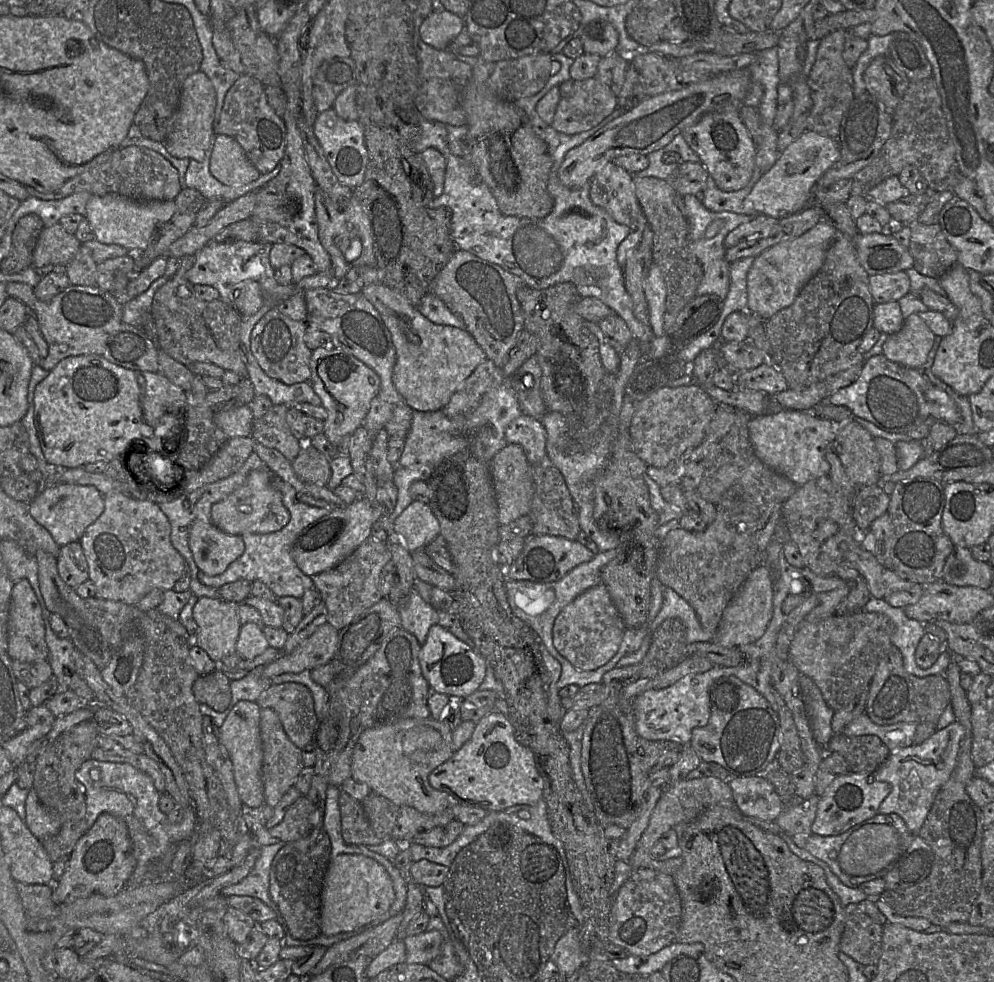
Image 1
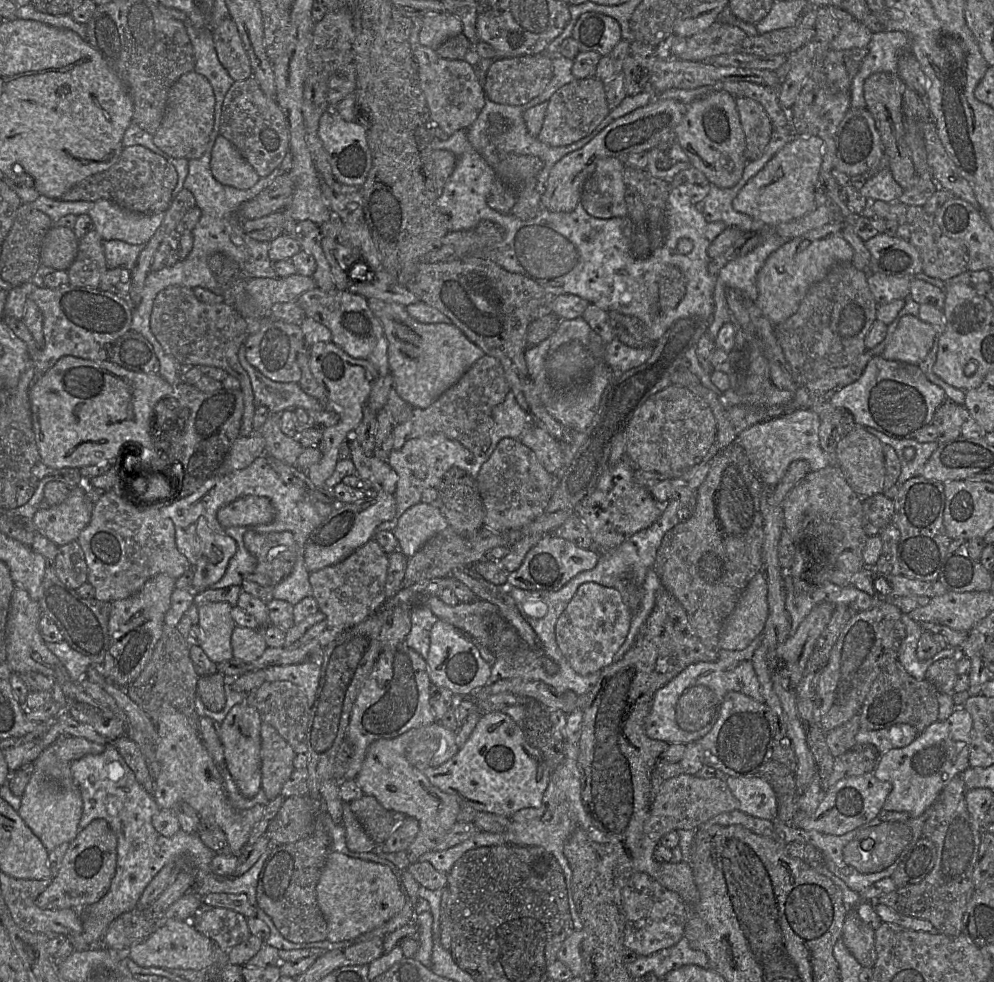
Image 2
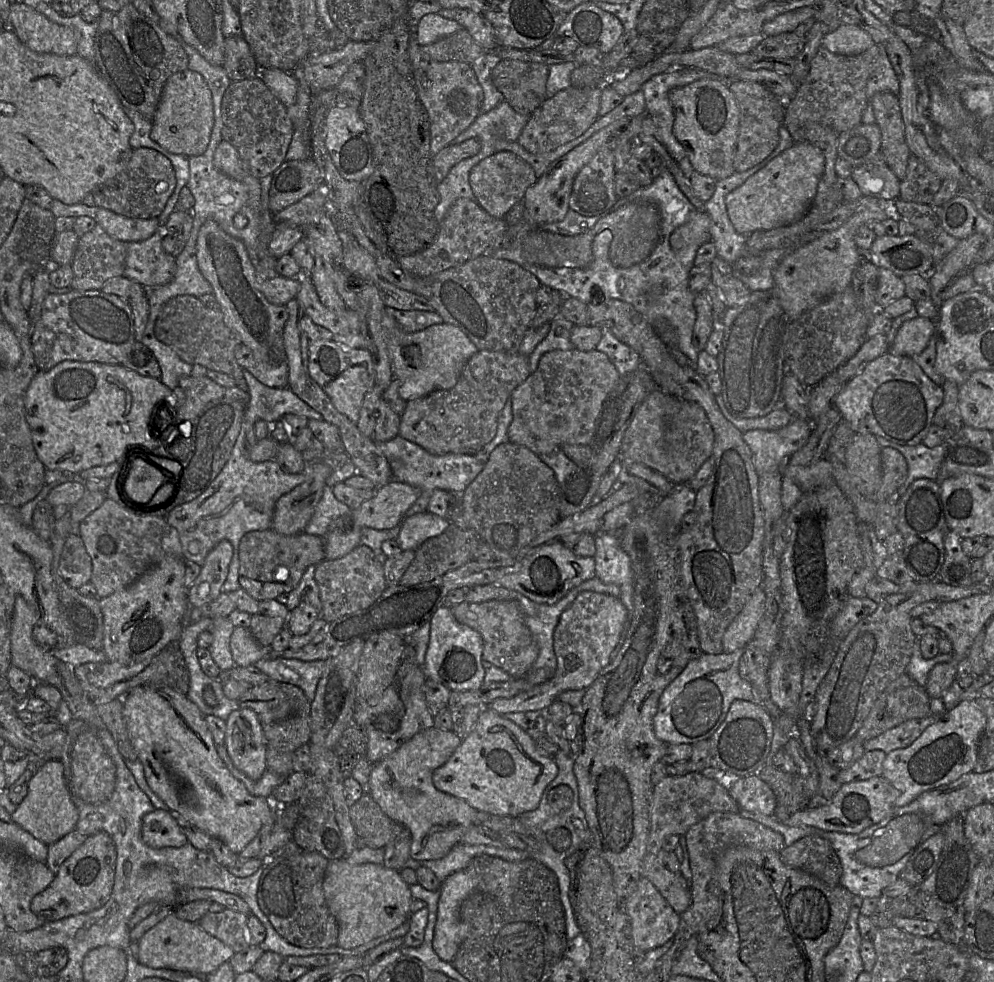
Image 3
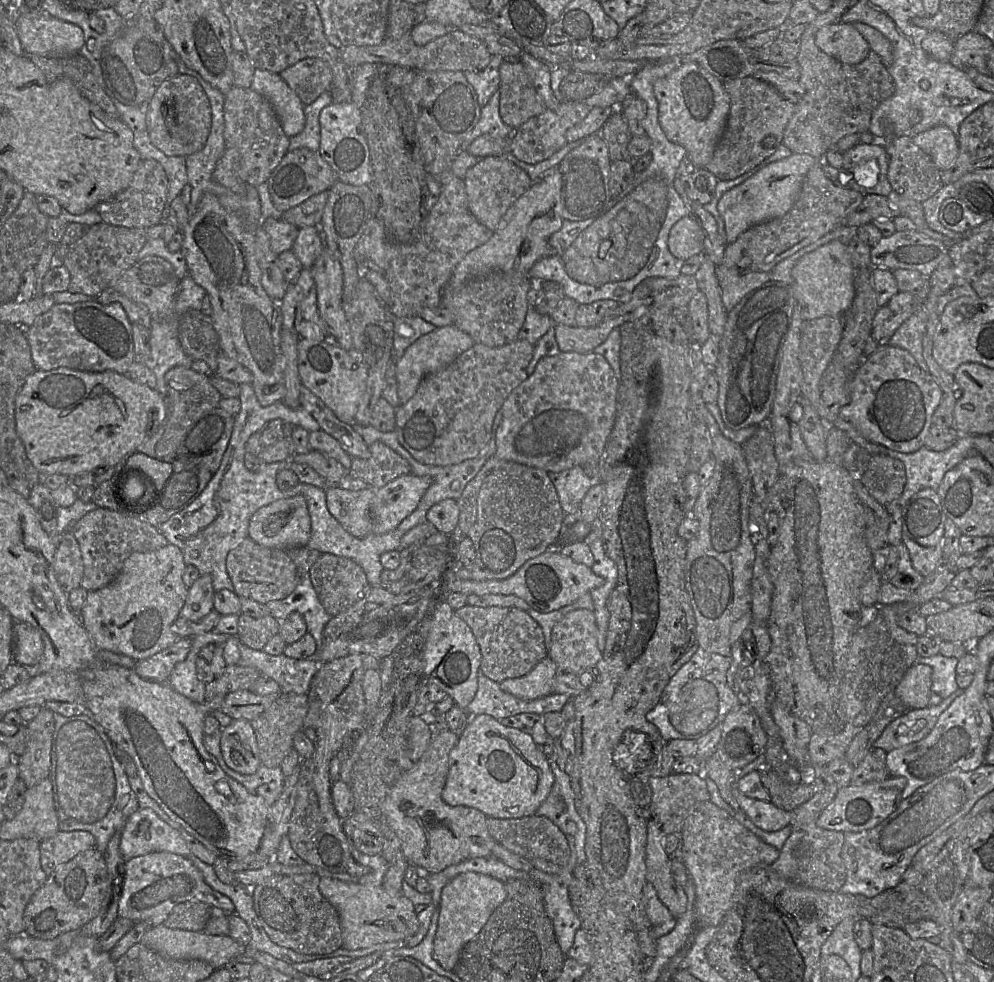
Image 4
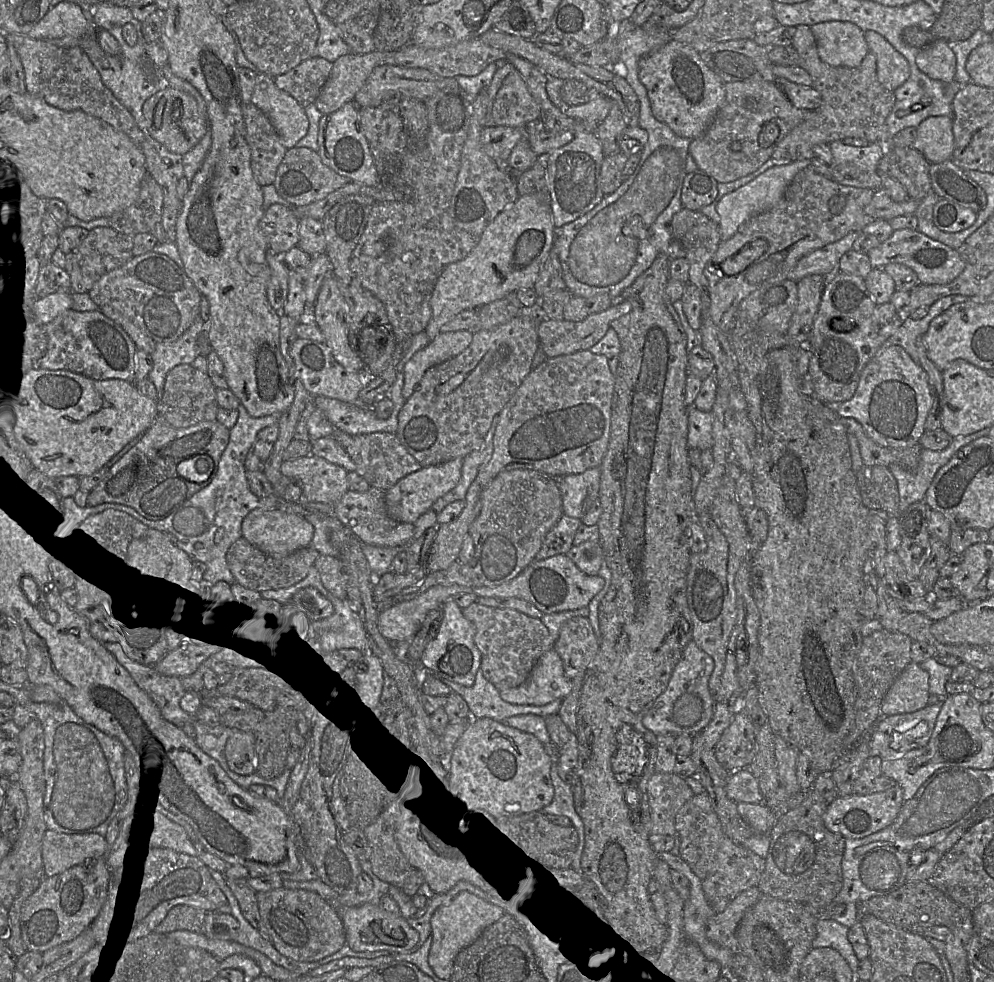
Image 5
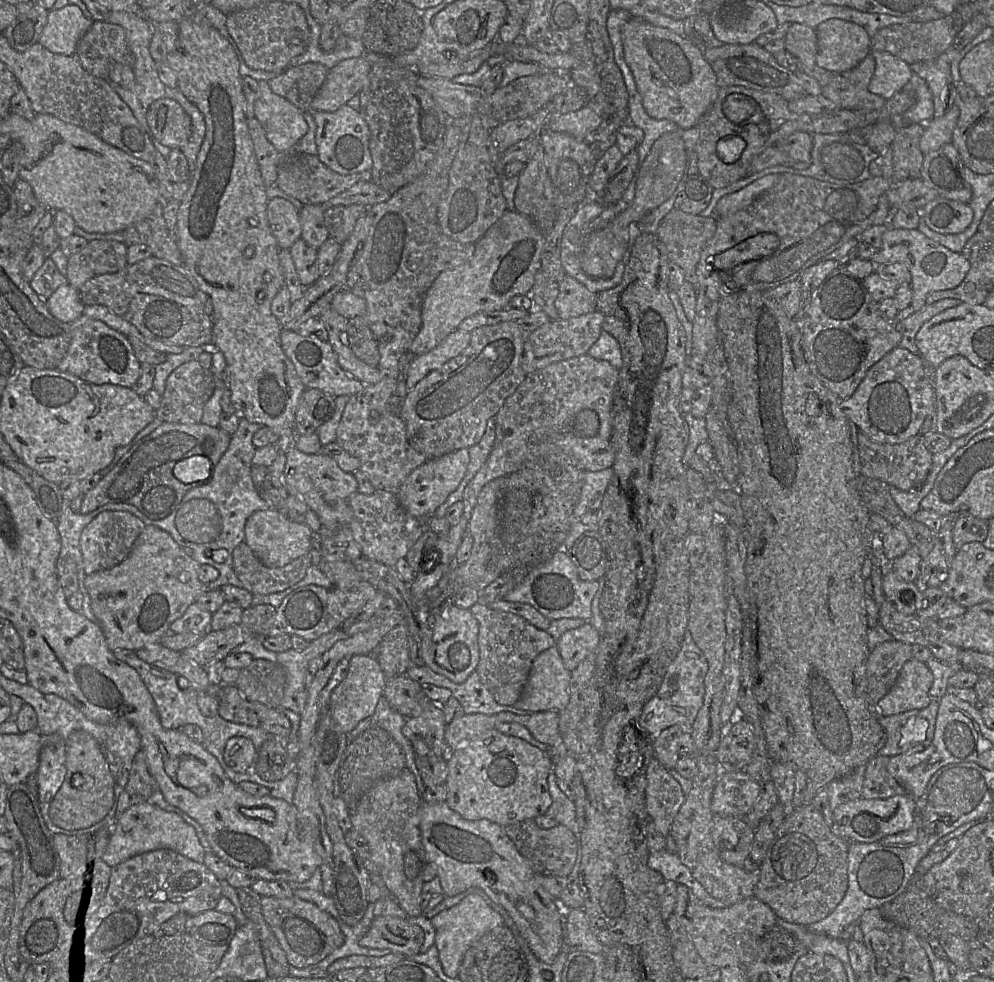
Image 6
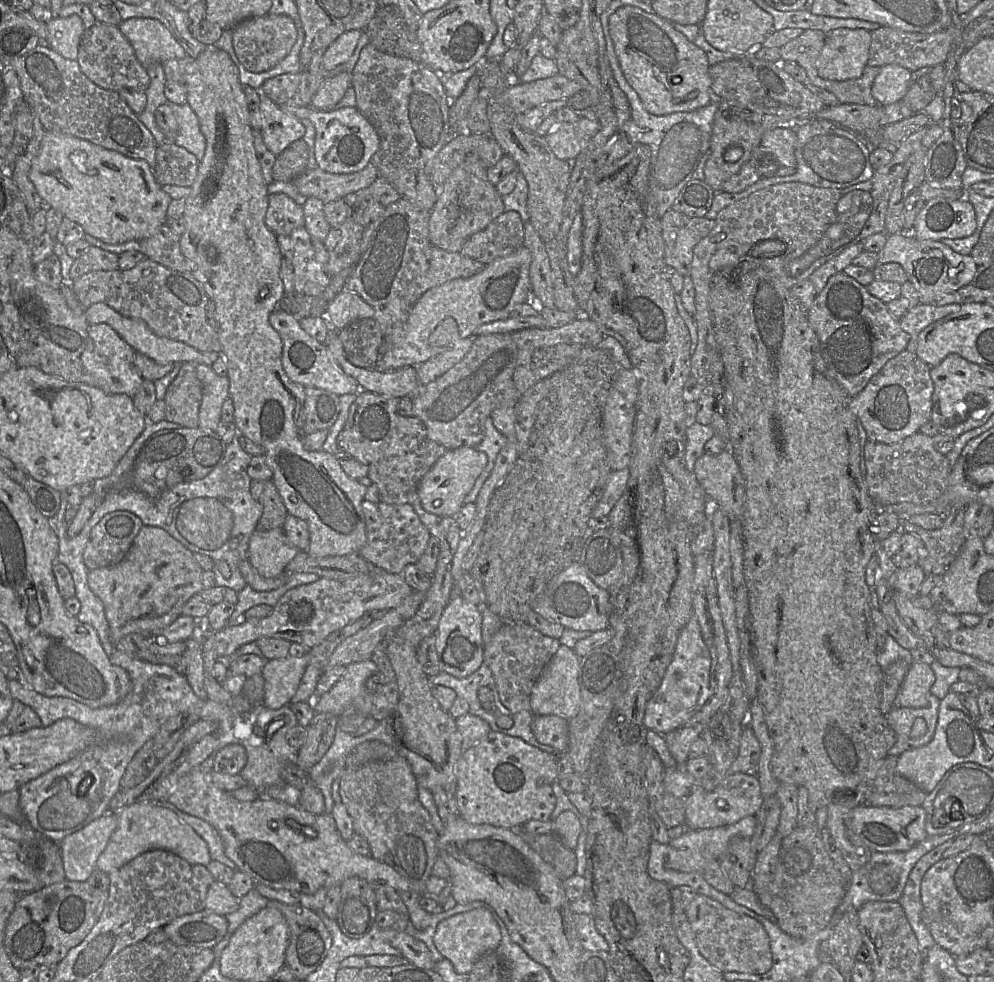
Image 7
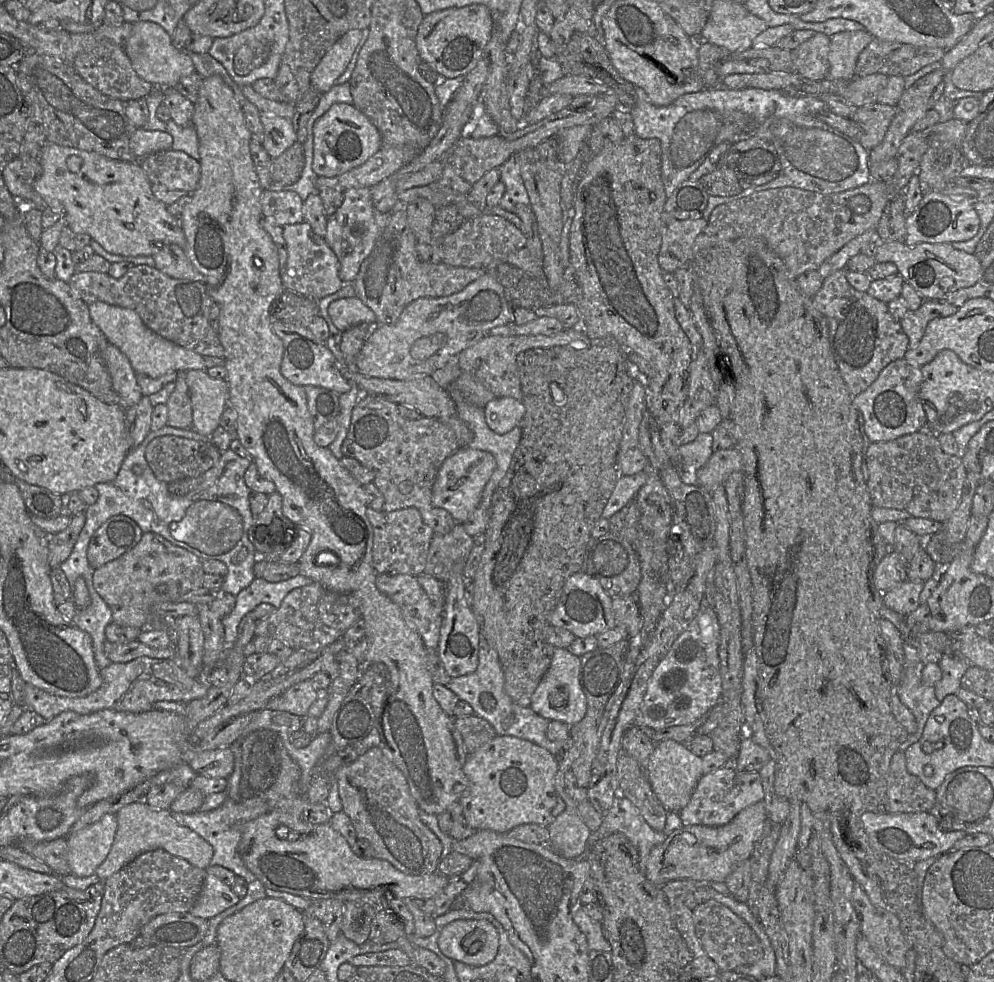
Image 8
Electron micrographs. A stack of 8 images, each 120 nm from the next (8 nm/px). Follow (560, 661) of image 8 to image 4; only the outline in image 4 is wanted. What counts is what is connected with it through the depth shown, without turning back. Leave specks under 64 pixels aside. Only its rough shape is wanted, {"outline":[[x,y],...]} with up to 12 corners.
{"outline":[[547,656],[501,689],[520,699],[554,693],[557,665]]}

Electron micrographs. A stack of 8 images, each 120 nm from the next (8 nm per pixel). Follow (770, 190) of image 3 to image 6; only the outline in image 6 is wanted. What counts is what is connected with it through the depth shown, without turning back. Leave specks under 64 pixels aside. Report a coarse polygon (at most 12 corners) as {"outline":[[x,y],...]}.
{"outline":[[769,174],[737,192],[723,196],[718,216],[747,207],[770,189],[781,174]]}

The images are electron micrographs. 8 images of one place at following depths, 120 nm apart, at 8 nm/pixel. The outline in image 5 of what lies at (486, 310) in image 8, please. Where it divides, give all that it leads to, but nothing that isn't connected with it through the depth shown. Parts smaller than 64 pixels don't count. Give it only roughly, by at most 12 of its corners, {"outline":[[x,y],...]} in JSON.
{"outline":[[548,192],[520,196],[430,301],[429,340],[533,289],[554,247]]}

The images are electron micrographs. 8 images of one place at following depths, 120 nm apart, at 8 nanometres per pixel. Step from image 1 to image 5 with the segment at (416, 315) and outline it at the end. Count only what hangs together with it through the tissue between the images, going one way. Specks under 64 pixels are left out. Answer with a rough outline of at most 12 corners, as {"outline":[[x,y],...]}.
{"outline":[[441,332],[403,368],[404,399],[426,370],[463,352],[472,332]]}

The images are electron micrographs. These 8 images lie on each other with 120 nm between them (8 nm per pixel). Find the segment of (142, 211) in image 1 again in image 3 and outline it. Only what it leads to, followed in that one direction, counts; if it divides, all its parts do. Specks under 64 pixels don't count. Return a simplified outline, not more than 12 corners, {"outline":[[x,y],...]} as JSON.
{"outline":[[97,208],[94,220],[113,239],[142,242],[163,228]]}

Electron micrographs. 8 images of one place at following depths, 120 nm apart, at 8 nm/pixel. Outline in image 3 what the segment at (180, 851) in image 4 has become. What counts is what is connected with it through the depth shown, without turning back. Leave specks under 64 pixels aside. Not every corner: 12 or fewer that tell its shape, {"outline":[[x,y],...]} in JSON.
{"outline":[[155,809],[142,819],[142,840],[152,848],[188,841],[174,814]]}

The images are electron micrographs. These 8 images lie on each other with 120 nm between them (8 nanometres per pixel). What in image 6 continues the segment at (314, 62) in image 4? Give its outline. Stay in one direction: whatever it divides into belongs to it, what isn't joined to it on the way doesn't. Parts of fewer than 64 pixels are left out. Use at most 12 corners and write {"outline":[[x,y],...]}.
{"outline":[[321,63],[287,67],[268,84],[305,113],[328,71]]}

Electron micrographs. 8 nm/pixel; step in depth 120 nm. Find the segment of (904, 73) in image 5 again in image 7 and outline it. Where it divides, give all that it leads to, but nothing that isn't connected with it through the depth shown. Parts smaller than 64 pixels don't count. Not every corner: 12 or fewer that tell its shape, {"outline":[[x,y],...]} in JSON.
{"outline":[[897,64],[879,68],[872,95],[881,106],[901,101],[911,71]]}

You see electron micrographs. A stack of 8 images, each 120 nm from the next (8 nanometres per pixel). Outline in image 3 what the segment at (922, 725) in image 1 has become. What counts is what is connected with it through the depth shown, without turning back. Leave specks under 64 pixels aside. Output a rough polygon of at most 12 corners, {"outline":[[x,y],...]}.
{"outline":[[903,673],[875,701],[864,742],[932,714],[925,687]]}

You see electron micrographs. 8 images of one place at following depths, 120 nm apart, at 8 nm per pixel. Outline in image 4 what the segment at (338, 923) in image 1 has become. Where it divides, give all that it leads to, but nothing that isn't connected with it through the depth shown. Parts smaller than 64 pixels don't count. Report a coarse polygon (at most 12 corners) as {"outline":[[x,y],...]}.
{"outline":[[320,877],[349,950],[404,941],[418,914],[383,884]]}

